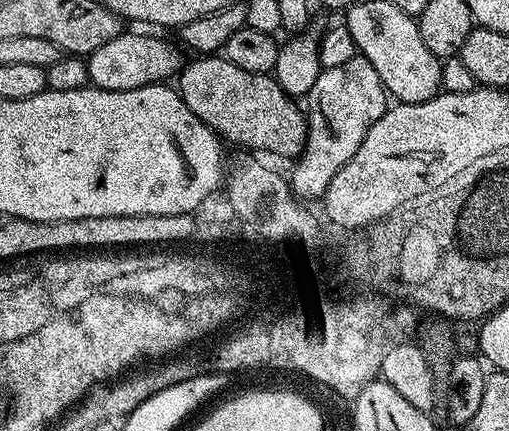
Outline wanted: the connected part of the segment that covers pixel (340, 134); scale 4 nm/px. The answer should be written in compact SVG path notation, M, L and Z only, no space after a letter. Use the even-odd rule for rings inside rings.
M356 54L344 66L323 68L308 93L309 100L306 146L297 157L294 173L288 176L294 195L302 202L321 201L325 197L332 178L360 150L360 142L364 142L370 127L386 113L388 93L372 62Z

